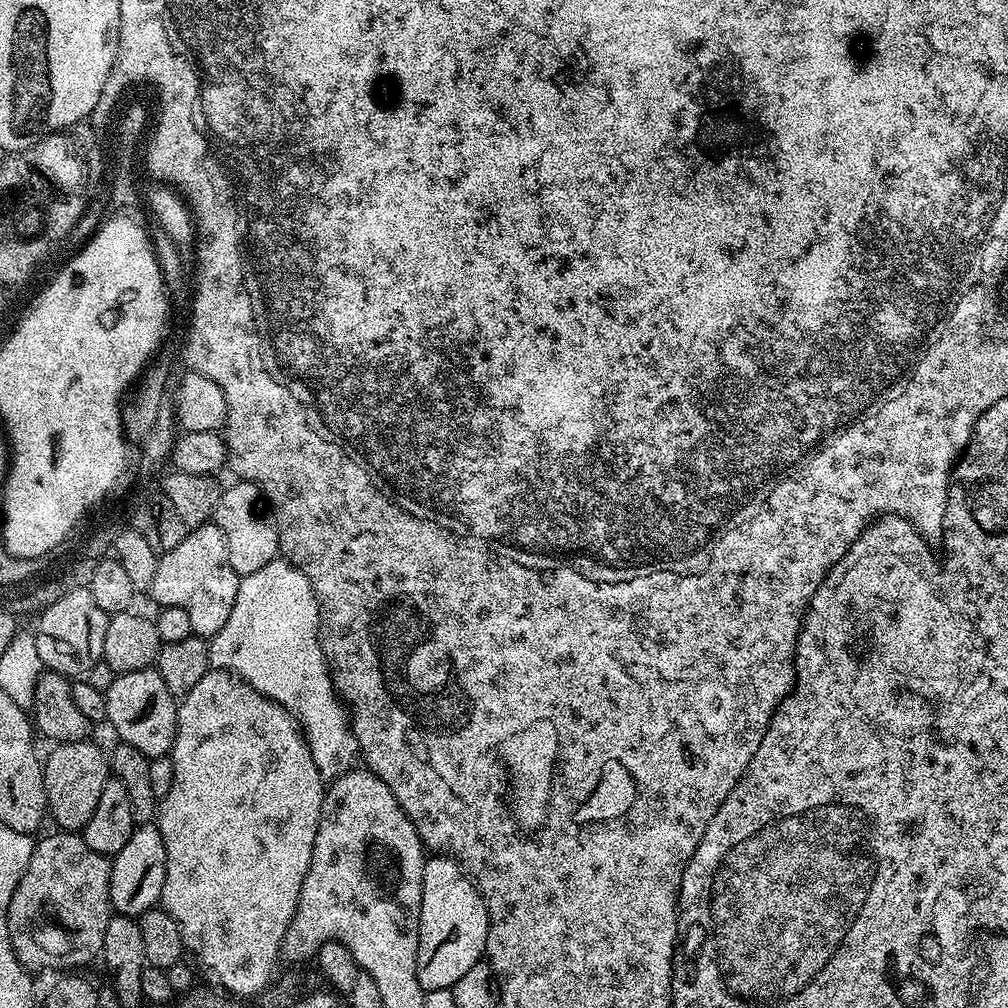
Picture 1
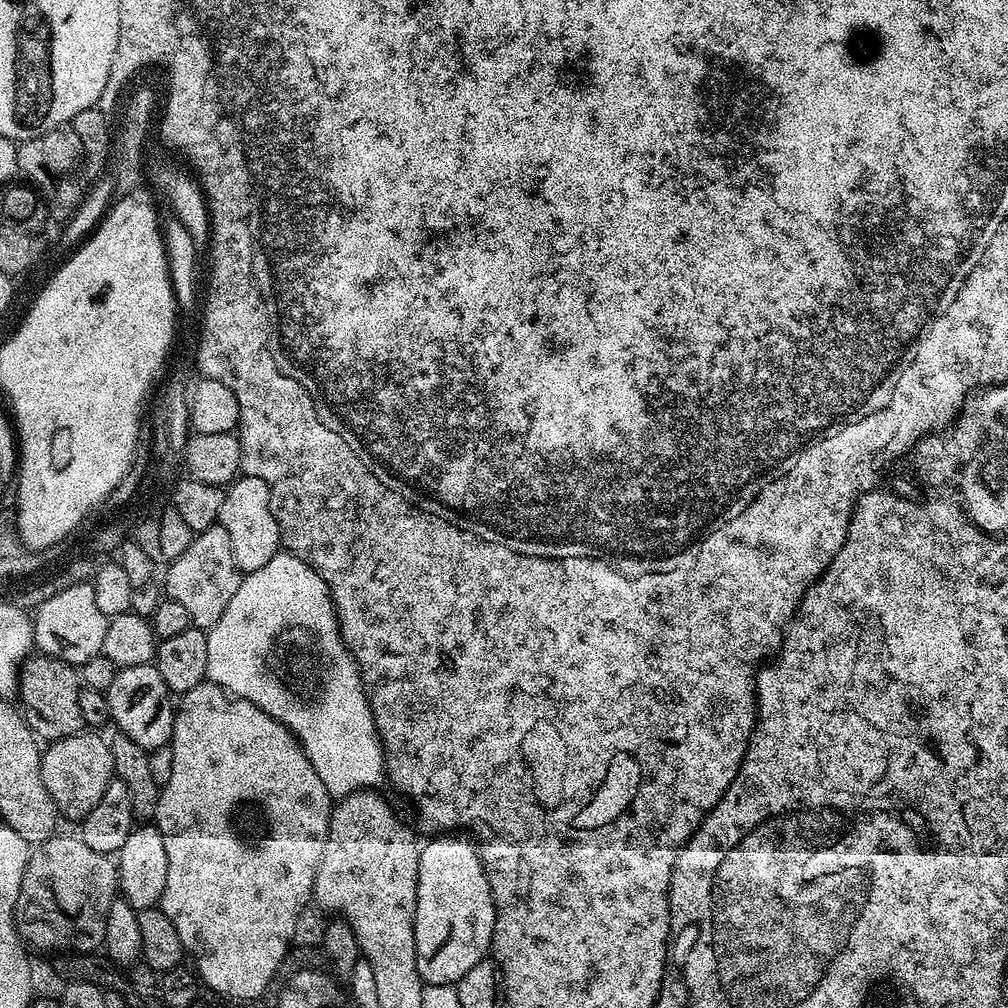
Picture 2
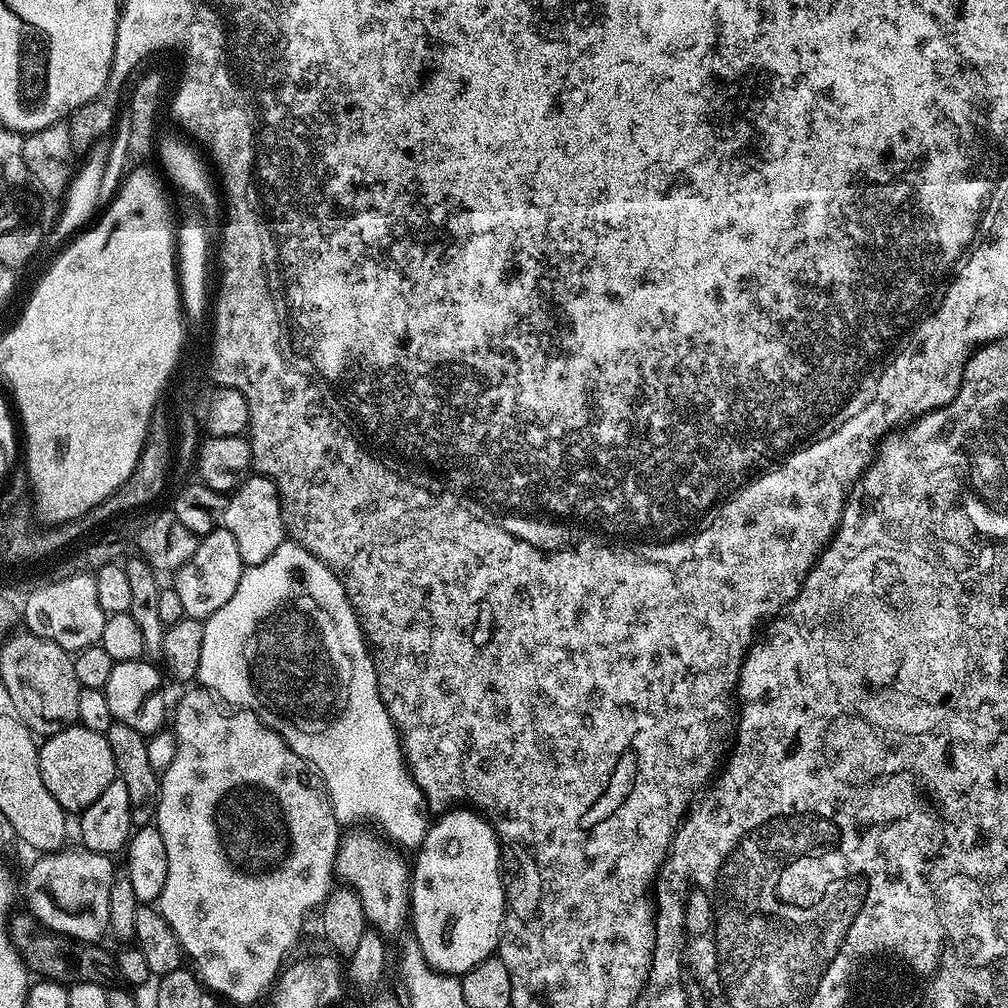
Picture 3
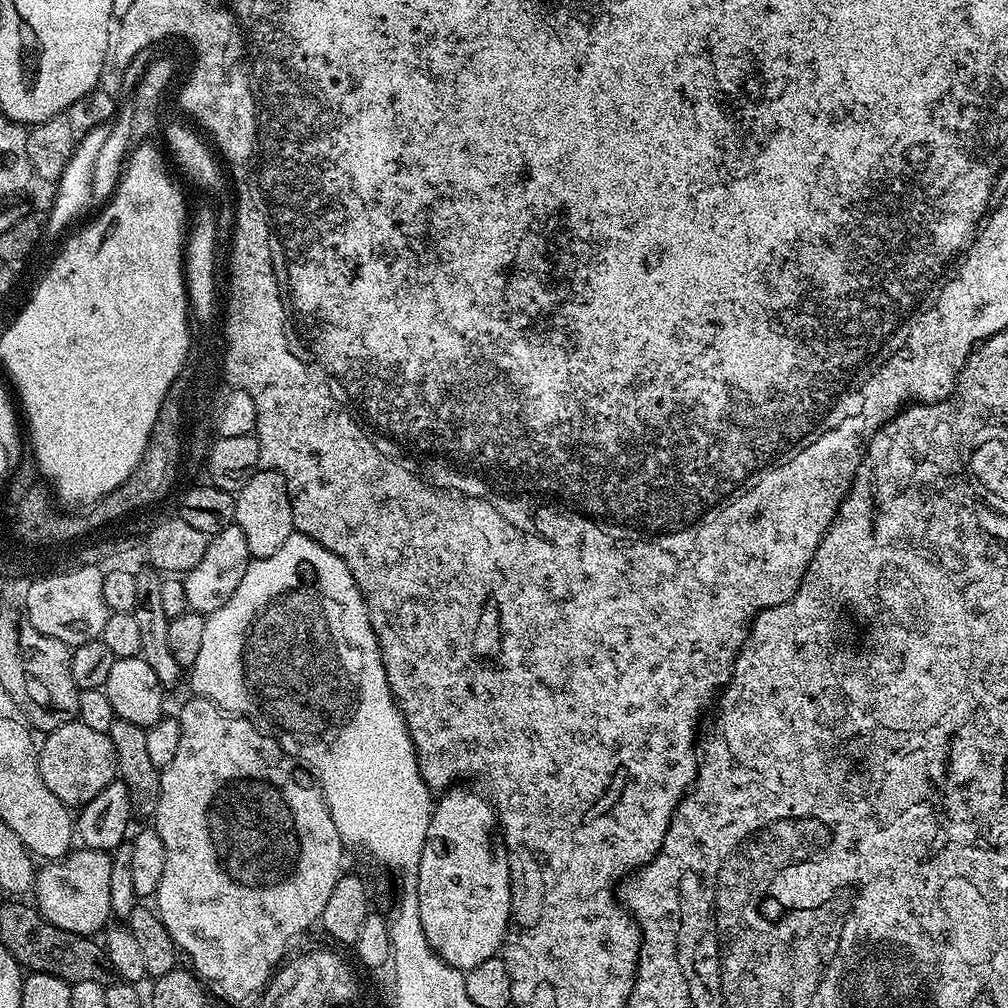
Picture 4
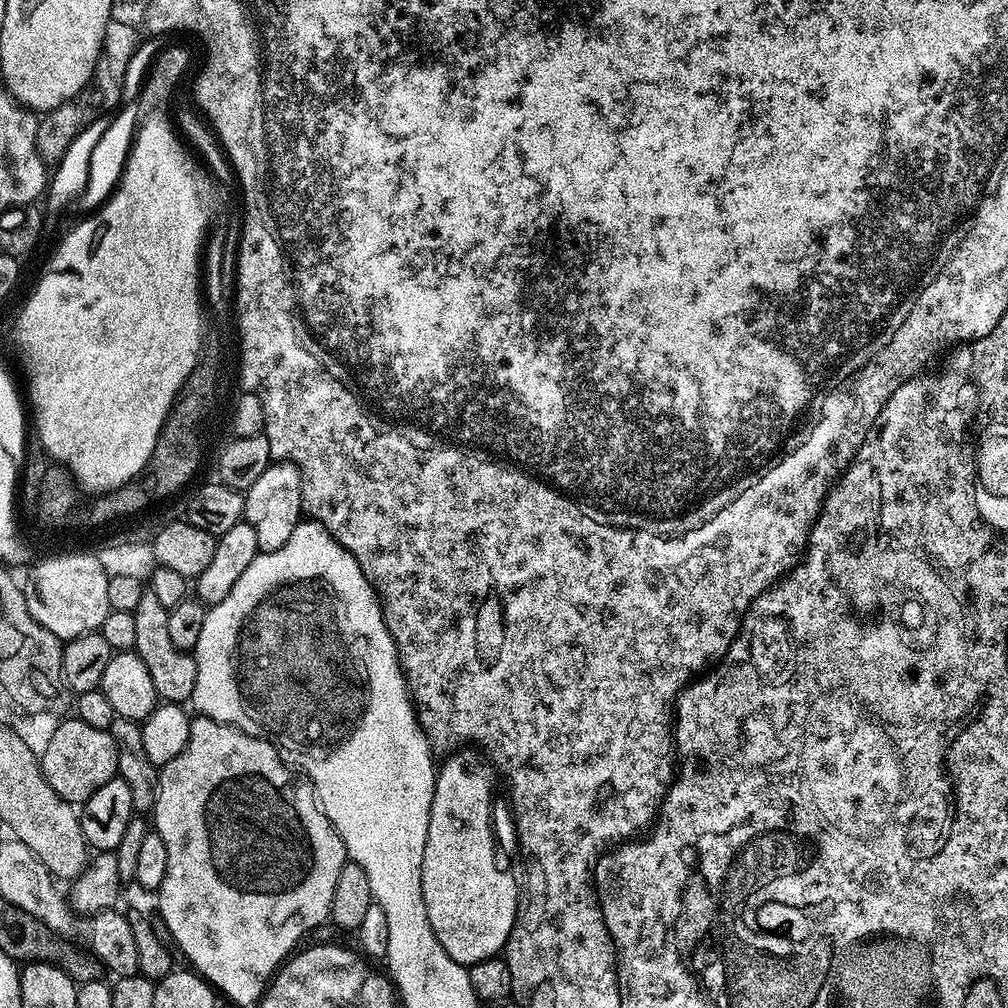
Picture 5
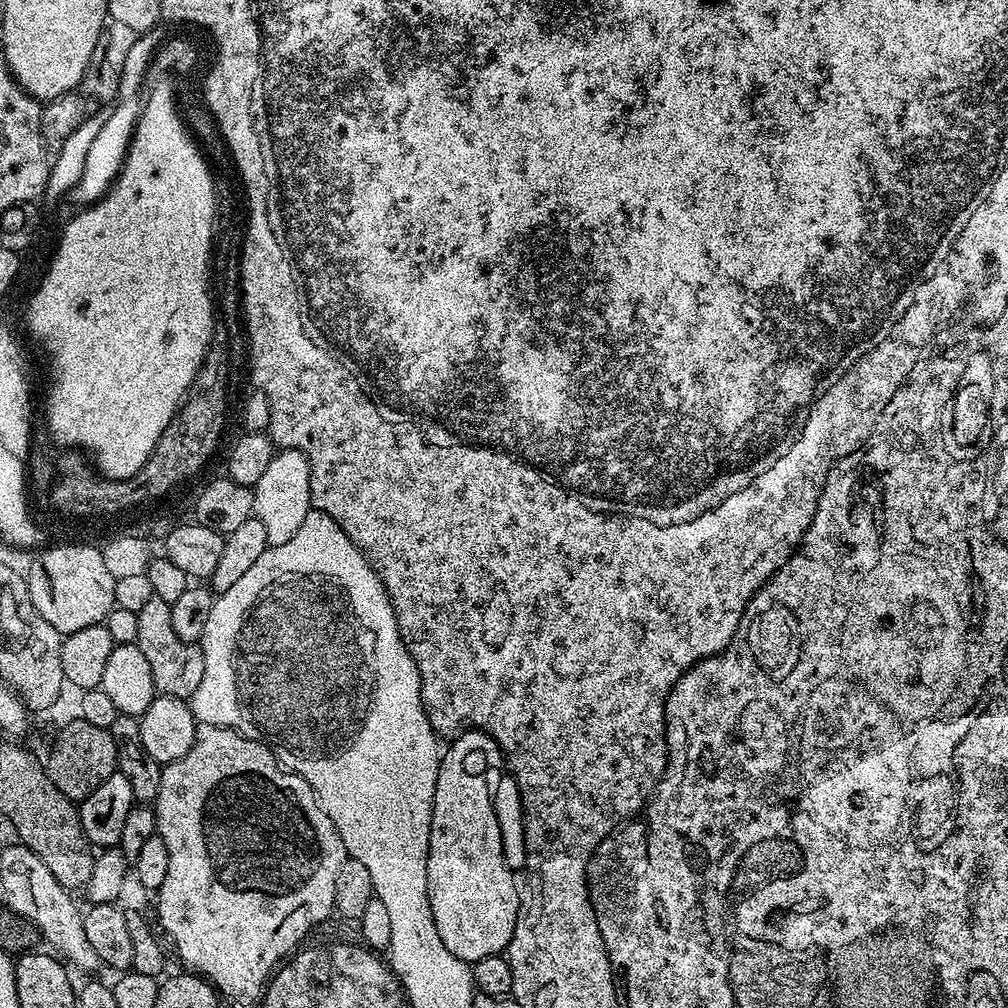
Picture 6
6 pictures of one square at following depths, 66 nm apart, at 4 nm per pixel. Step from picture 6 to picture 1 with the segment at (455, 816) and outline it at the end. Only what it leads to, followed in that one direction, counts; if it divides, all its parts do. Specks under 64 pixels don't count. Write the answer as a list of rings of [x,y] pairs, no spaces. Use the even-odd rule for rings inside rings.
[[[432,854],[425,859],[424,862],[424,881],[422,882],[422,906],[420,907],[420,933],[418,934],[418,982],[424,987],[425,993],[437,992],[443,988],[451,990],[458,982],[458,978],[462,978],[462,974],[466,974],[466,970],[470,970],[470,966],[481,963],[482,957],[485,955],[484,947],[488,941],[488,908],[484,904],[484,900],[480,897],[480,892],[476,885],[472,883],[472,877],[447,854]]]

